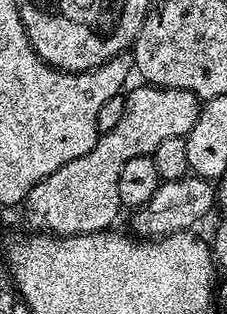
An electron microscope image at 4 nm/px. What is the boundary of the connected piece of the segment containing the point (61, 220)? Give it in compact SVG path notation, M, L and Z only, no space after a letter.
M139 87L124 96L124 109L118 126L103 133L90 154L74 158L74 162L66 162L66 166L54 170L54 174L42 178L42 182L30 190L22 205L24 216L32 227L29 229L62 237L111 229L116 215L122 212L118 198L118 177L122 175L122 166L126 166L130 158L151 156L161 142L166 142L166 138L187 137L194 122L198 122L200 97L188 90Z

